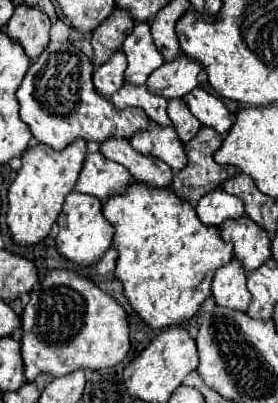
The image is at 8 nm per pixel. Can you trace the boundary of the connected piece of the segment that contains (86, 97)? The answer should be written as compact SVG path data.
M50 41L40 57L30 65L16 97L20 101L20 119L30 127L36 141L60 151L70 141L82 137L86 141L104 141L108 137L130 139L134 131L148 129L150 119L136 107L116 111L110 99L100 95L92 83L94 65L74 43Z

